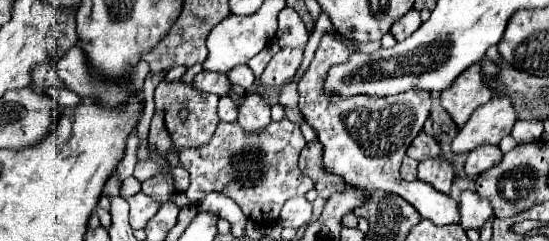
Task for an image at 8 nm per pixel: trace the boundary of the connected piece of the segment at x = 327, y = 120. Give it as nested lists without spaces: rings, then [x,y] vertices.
[[[325,33],[309,69],[297,83],[299,109],[303,119],[317,131],[317,139],[323,145],[325,169],[341,175],[343,181],[349,185],[401,195],[421,213],[423,219],[431,219],[435,225],[459,223],[459,209],[455,199],[451,199],[449,195],[441,195],[441,191],[433,191],[429,183],[409,183],[403,181],[399,175],[401,159],[405,157],[407,147],[417,137],[431,111],[431,97],[427,91],[409,89],[393,97],[353,95],[345,99],[341,99],[341,95],[325,95],[323,83],[329,67],[345,63],[351,53],[357,53],[351,39],[341,33]]]

